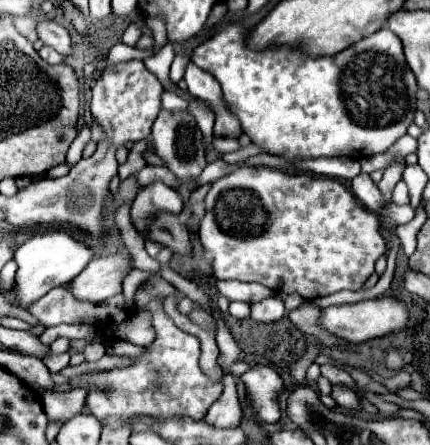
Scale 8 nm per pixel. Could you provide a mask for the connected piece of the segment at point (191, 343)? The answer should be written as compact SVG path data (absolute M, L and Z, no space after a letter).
M155 299L147 305L153 313L153 327L157 339L147 347L147 353L135 359L135 365L111 371L87 371L79 377L71 377L73 387L89 387L87 405L89 411L103 421L107 415L117 417L173 417L185 415L191 419L203 419L211 403L221 395L223 385L211 381L199 367L199 339L175 327L175 323L163 313L163 299Z

